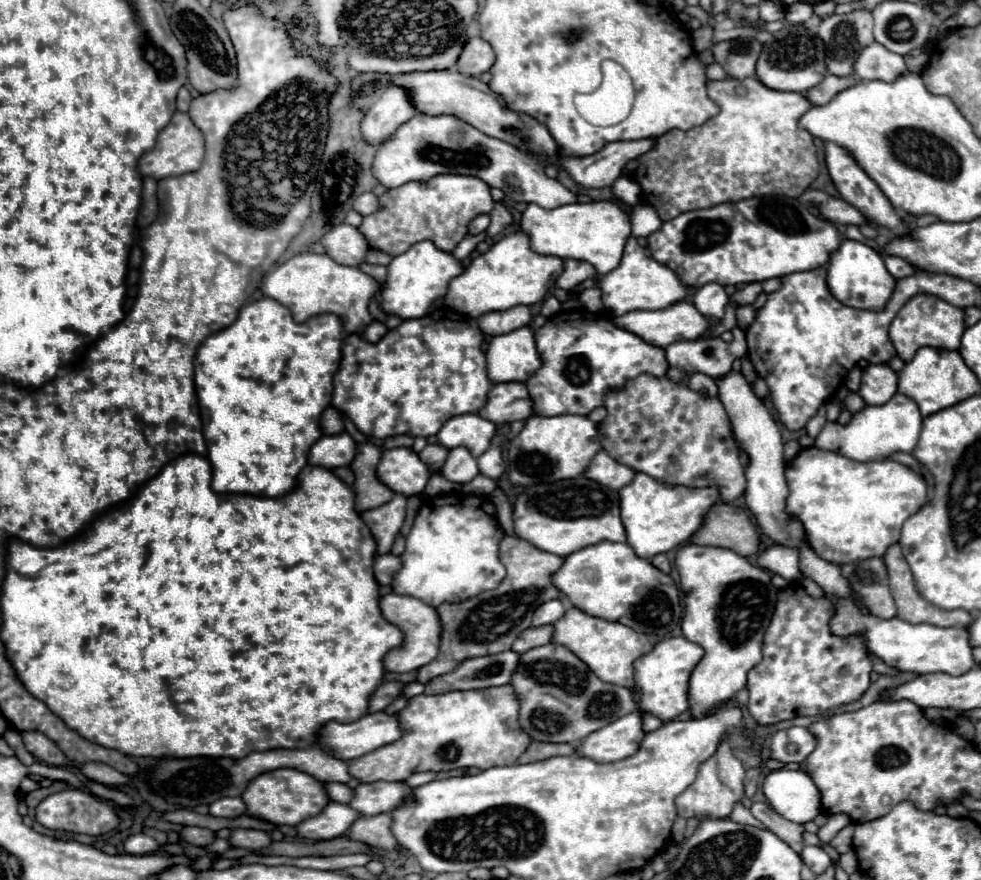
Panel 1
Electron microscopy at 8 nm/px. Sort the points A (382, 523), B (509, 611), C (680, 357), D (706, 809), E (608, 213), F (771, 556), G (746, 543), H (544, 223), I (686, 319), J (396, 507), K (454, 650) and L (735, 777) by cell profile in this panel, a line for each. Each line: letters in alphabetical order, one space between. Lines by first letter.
A J
B K
C
D L
E H
F
G
I

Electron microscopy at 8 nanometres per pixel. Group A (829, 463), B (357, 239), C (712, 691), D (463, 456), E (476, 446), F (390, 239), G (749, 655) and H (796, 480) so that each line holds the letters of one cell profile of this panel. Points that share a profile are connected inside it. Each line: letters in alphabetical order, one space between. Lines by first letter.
A H
B
C G
D
E
F

